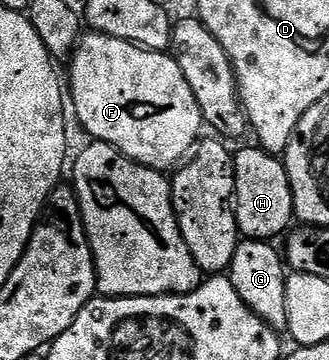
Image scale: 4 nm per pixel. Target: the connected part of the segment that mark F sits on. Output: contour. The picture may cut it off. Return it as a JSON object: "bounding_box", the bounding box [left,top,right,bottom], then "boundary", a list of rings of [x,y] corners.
{"bounding_box":[67,33,203,173],"boundary":[[[85,33],[82,34],[77,49],[71,56],[69,65],[67,91],[68,94],[69,91],[73,94],[73,111],[77,114],[78,121],[85,126],[85,131],[90,135],[88,137],[90,140],[111,145],[115,150],[122,151],[128,159],[134,159],[136,163],[142,163],[144,167],[154,167],[156,171],[162,173],[172,172],[194,150],[195,144],[202,134],[202,132],[200,133],[201,127],[203,128],[199,101],[195,101],[195,93],[191,93],[191,85],[187,85],[187,77],[183,77],[183,69],[179,69],[179,65],[173,60],[172,54],[163,51],[149,51],[146,47],[136,47],[134,43],[128,43],[115,37],[107,37],[106,35],[96,33]]]}

